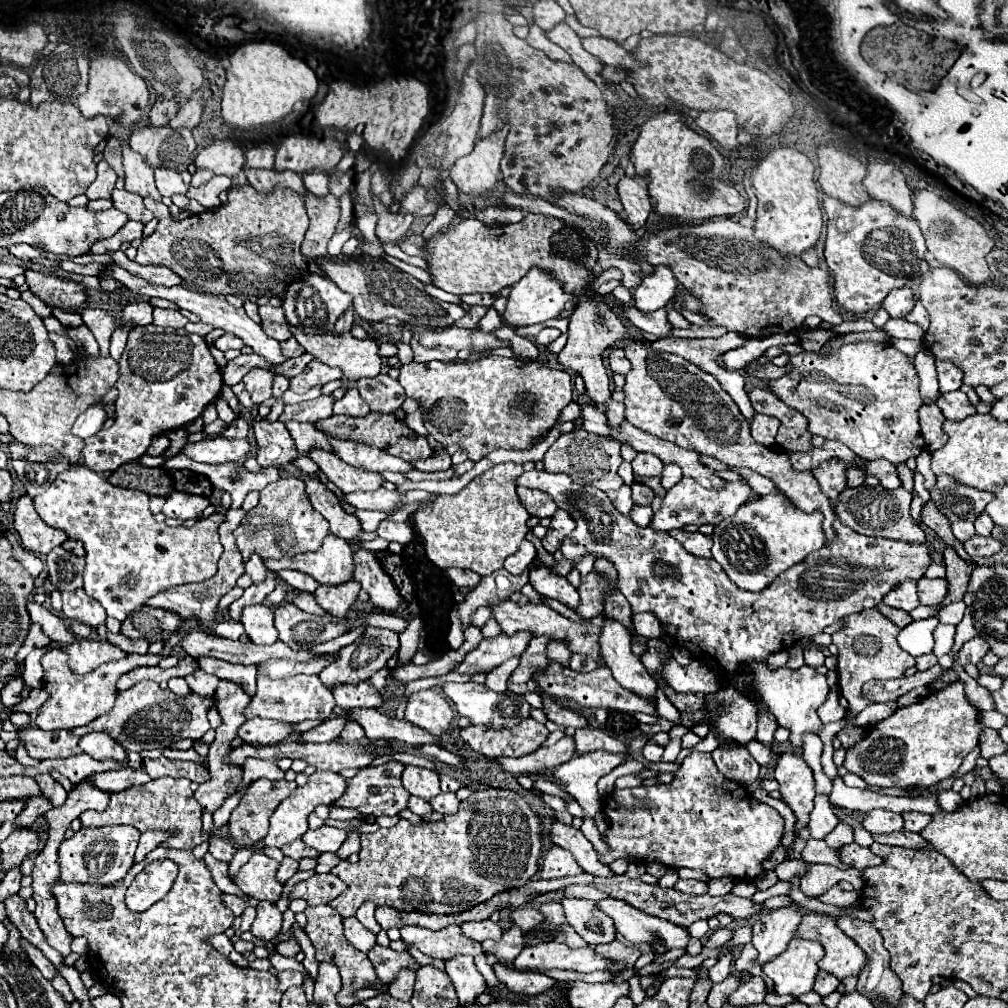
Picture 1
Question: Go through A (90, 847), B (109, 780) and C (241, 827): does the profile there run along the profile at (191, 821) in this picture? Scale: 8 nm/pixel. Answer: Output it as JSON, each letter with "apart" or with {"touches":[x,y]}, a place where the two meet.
{"A":{"touches":[113,825]},"B":{"touches":[131,787]},"C":"apart"}

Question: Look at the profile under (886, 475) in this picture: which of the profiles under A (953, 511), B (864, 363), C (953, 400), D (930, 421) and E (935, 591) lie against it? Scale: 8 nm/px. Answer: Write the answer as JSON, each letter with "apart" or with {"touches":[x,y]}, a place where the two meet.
{"A":"apart","B":{"touches":[881,458]},"C":"apart","D":"apart","E":"apart"}

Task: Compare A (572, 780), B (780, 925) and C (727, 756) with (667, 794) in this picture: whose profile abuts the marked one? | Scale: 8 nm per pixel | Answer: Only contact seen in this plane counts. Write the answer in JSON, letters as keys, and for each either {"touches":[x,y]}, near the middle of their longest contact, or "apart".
{"A":{"touches":[605,843]},"B":"apart","C":{"touches":[723,774]}}

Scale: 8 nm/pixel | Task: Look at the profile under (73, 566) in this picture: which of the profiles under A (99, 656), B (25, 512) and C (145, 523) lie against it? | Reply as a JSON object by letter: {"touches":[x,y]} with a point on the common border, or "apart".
{"A":"apart","B":{"touches":[53,548]},"C":{"touches":[83,572]}}

